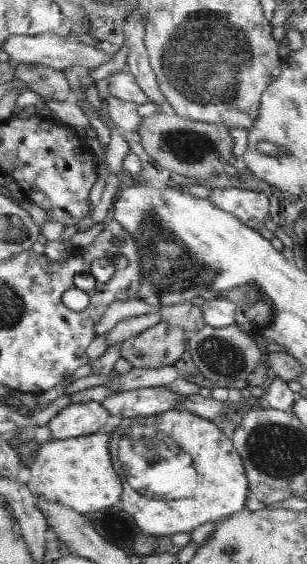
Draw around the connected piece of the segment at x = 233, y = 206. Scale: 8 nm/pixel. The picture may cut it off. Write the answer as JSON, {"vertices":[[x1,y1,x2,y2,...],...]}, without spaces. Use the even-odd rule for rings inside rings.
{"vertices":[[210,188,206,199,219,210,236,216,243,225,251,229,270,213,270,202,264,192,238,188]]}

